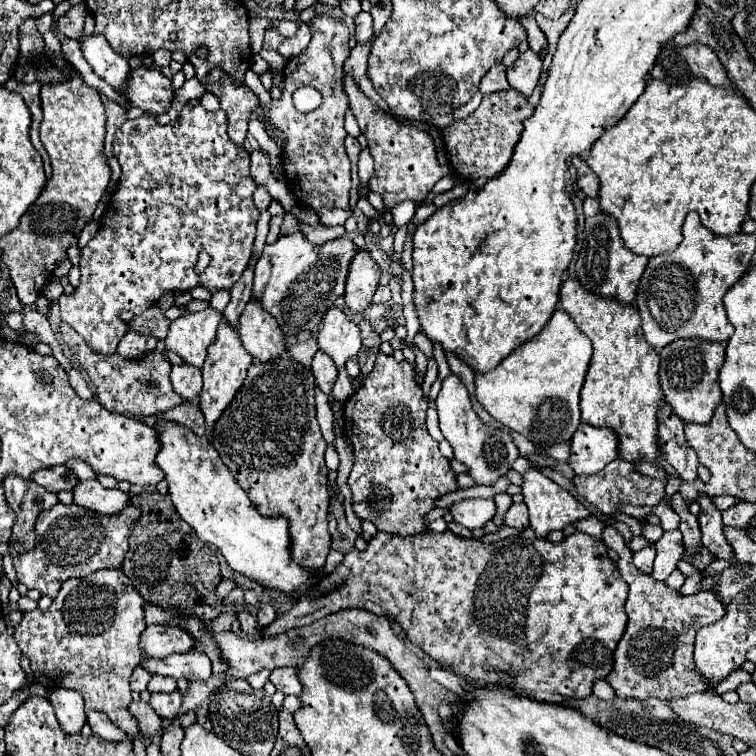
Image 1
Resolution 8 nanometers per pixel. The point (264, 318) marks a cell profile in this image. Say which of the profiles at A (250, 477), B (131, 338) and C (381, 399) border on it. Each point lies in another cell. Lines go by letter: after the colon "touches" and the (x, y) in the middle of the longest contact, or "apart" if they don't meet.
A: touches (270, 360)
B: apart
C: apart

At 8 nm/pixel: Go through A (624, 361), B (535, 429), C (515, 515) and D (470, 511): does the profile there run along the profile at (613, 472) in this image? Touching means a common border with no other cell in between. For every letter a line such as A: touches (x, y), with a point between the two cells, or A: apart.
A: touches (626, 460)
B: apart
C: apart
D: apart

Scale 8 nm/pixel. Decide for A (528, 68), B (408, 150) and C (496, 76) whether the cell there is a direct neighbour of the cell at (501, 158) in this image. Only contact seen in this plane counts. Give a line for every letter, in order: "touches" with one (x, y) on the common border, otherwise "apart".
A: touches (519, 91)
B: touches (449, 167)
C: touches (497, 91)

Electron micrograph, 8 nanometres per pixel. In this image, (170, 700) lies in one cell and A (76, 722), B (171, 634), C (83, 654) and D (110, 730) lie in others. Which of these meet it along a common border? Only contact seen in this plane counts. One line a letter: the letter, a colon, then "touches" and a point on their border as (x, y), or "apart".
A: apart
B: apart
C: apart
D: apart

